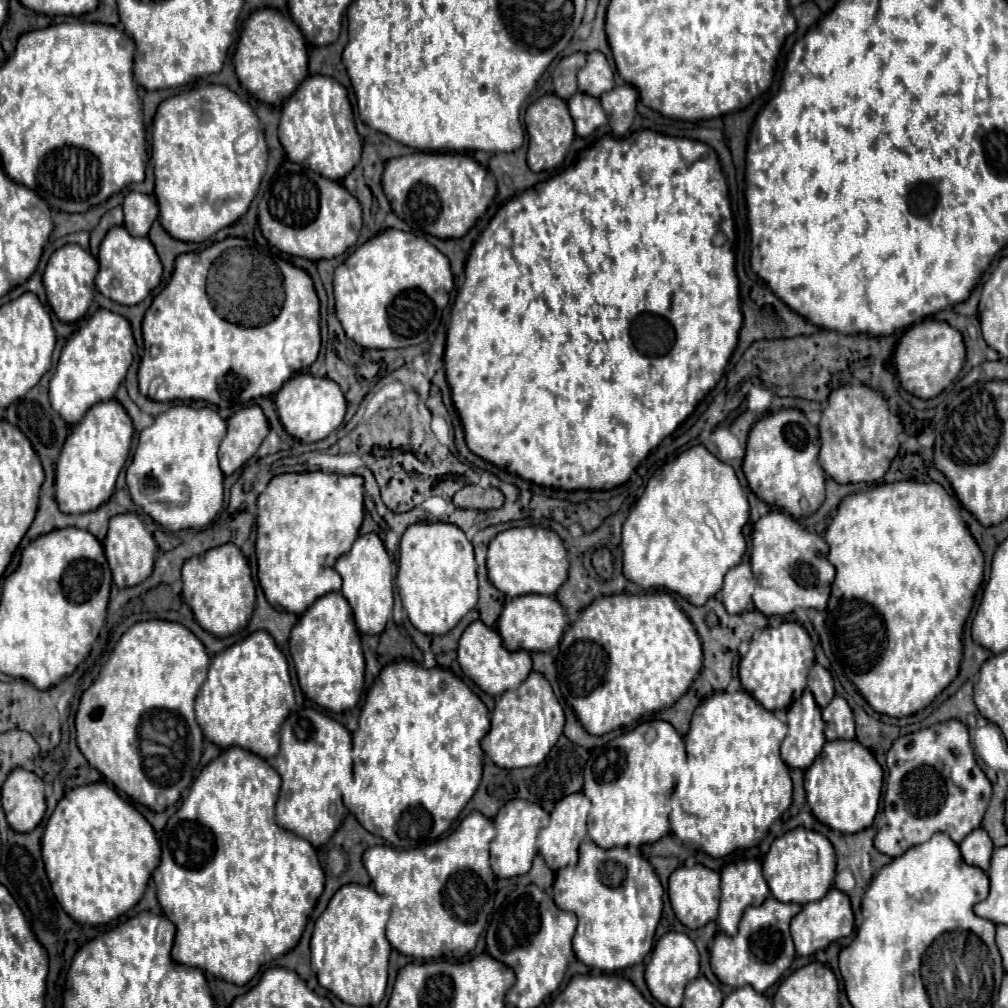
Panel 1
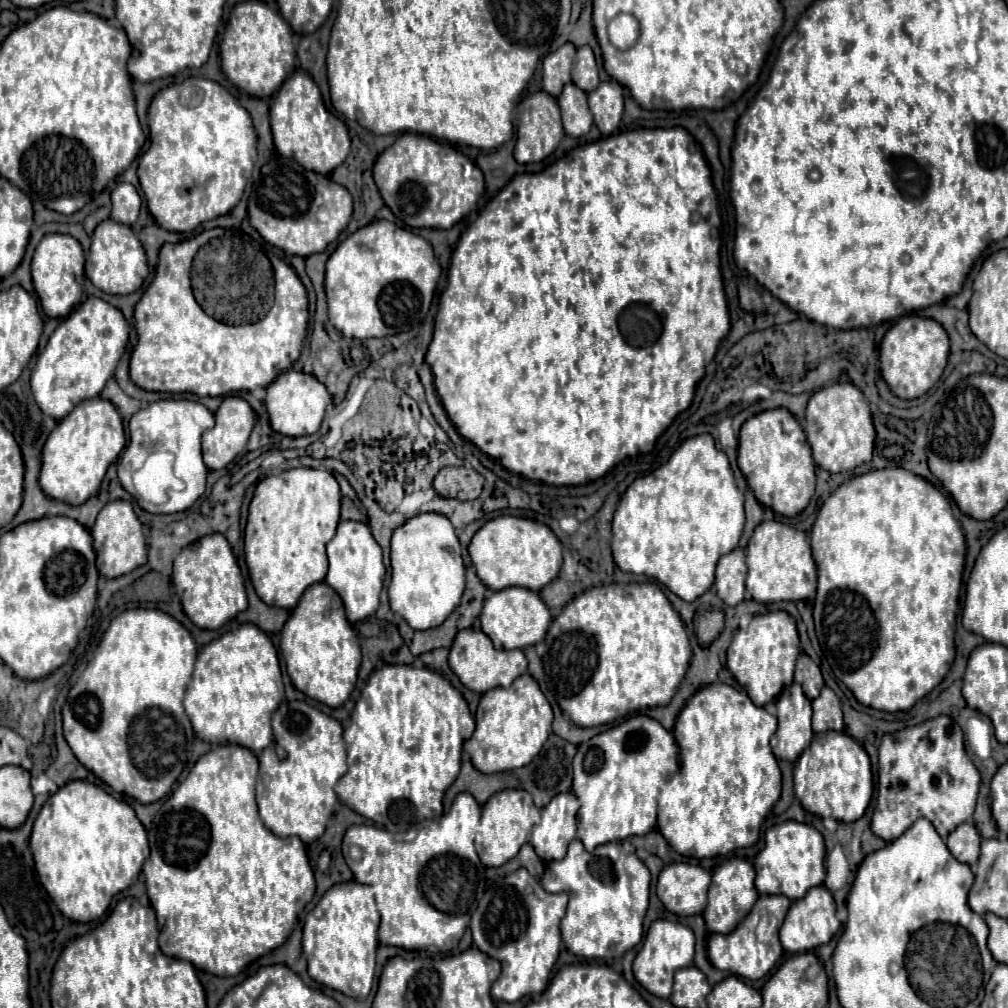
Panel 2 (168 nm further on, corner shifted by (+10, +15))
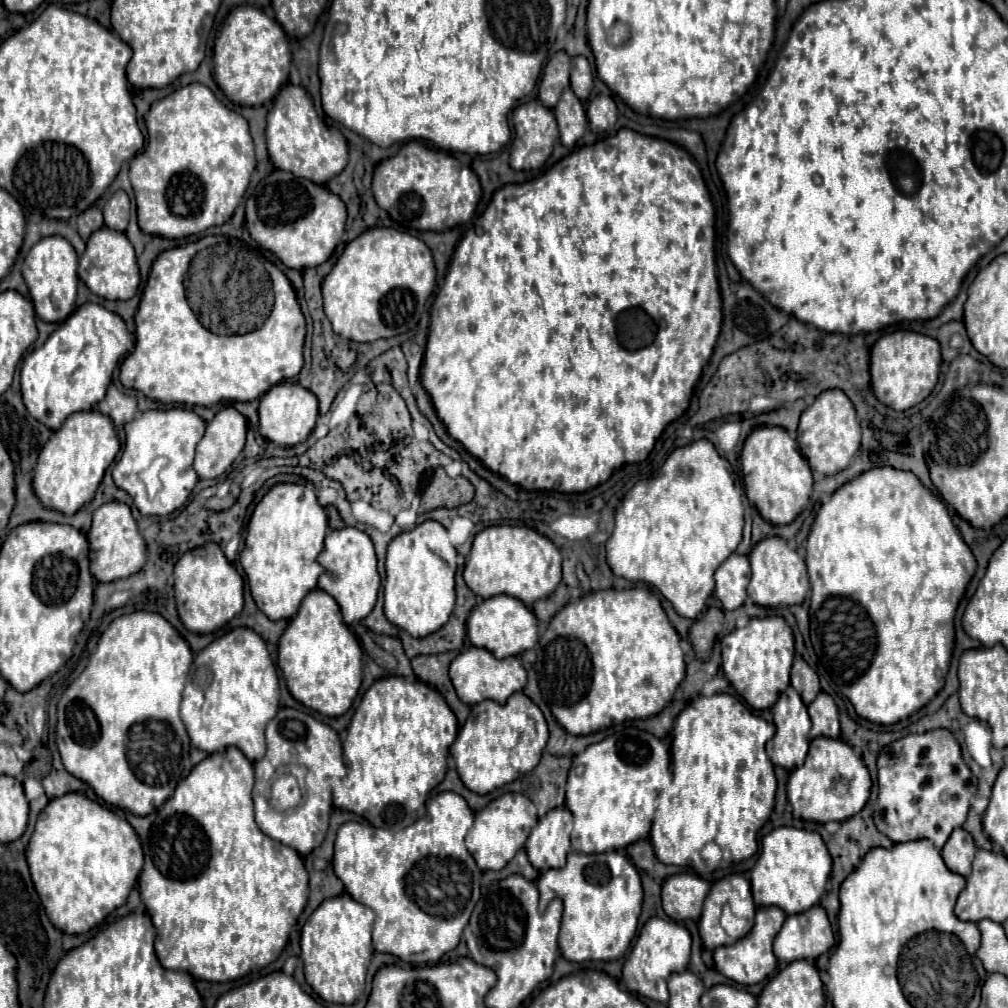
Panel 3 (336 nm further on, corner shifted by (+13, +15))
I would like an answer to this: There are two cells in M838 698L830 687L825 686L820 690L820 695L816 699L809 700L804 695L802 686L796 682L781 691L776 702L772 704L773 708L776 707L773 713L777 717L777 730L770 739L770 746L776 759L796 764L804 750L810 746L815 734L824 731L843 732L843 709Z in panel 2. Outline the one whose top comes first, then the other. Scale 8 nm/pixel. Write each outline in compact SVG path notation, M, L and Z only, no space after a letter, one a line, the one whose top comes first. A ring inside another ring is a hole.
M795 682L781 691L772 707L776 707L773 713L777 717L777 730L770 739L774 756L777 760L796 764L815 737L811 726L811 700L804 695L802 686Z
M825 686L820 690L820 695L811 700L813 710L811 726L815 734L824 731L843 732L843 709L838 698L830 687Z

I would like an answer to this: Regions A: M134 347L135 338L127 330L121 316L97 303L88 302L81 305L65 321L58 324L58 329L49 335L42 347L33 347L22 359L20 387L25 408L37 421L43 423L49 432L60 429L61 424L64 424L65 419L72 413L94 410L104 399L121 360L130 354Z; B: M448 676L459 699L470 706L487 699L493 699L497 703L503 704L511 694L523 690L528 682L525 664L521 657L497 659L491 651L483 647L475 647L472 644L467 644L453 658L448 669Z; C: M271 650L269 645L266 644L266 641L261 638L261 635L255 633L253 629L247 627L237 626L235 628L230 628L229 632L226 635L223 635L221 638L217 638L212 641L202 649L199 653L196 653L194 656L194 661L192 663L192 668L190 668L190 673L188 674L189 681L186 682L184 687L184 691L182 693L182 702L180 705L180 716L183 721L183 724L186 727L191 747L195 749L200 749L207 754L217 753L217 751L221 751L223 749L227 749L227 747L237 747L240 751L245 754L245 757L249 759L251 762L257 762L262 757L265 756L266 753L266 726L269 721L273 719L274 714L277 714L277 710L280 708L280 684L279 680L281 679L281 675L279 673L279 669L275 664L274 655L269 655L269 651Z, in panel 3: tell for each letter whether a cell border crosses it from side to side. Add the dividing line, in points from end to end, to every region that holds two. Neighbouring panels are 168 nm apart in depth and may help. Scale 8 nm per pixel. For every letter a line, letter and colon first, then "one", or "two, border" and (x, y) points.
A: one
B: one
C: one

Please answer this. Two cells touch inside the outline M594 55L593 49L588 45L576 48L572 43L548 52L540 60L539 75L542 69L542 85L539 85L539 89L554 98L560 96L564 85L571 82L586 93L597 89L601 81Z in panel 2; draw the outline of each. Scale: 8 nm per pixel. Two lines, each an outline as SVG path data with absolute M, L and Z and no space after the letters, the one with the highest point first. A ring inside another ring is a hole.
M566 43L554 52L548 52L540 60L539 75L542 69L542 85L539 85L539 89L554 98L560 96L564 85L571 83L571 69L576 52L577 48L572 43Z
M588 45L577 48L575 60L571 69L571 82L590 93L600 85L599 69L596 62L595 53Z

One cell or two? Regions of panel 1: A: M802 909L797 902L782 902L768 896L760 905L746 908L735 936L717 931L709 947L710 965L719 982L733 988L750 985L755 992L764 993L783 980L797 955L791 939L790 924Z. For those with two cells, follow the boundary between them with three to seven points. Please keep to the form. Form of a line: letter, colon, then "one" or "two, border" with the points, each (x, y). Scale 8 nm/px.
A: one

